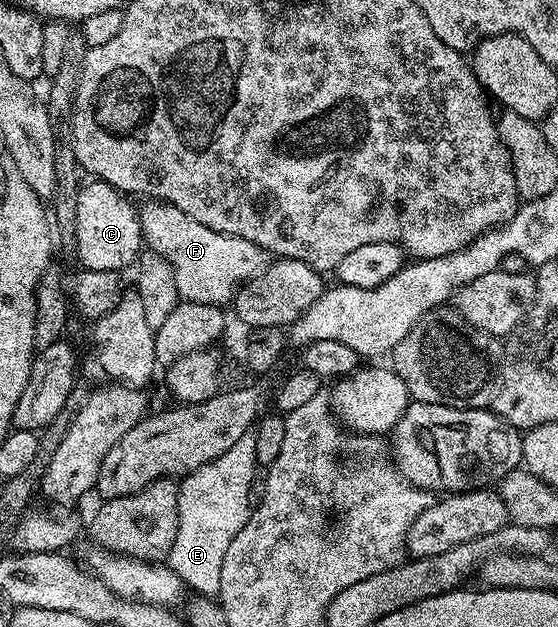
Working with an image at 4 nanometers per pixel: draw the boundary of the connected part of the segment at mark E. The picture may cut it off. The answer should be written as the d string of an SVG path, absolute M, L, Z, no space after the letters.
M249 432L238 440L231 448L226 448L218 460L210 460L210 464L202 464L202 468L191 474L183 475L176 495L178 496L178 536L174 540L174 548L170 548L166 564L184 581L198 596L219 595L222 584L222 559L234 541L234 536L242 532L249 514L254 509L254 494L252 498L252 481L256 478L258 467L254 456L254 433Z

